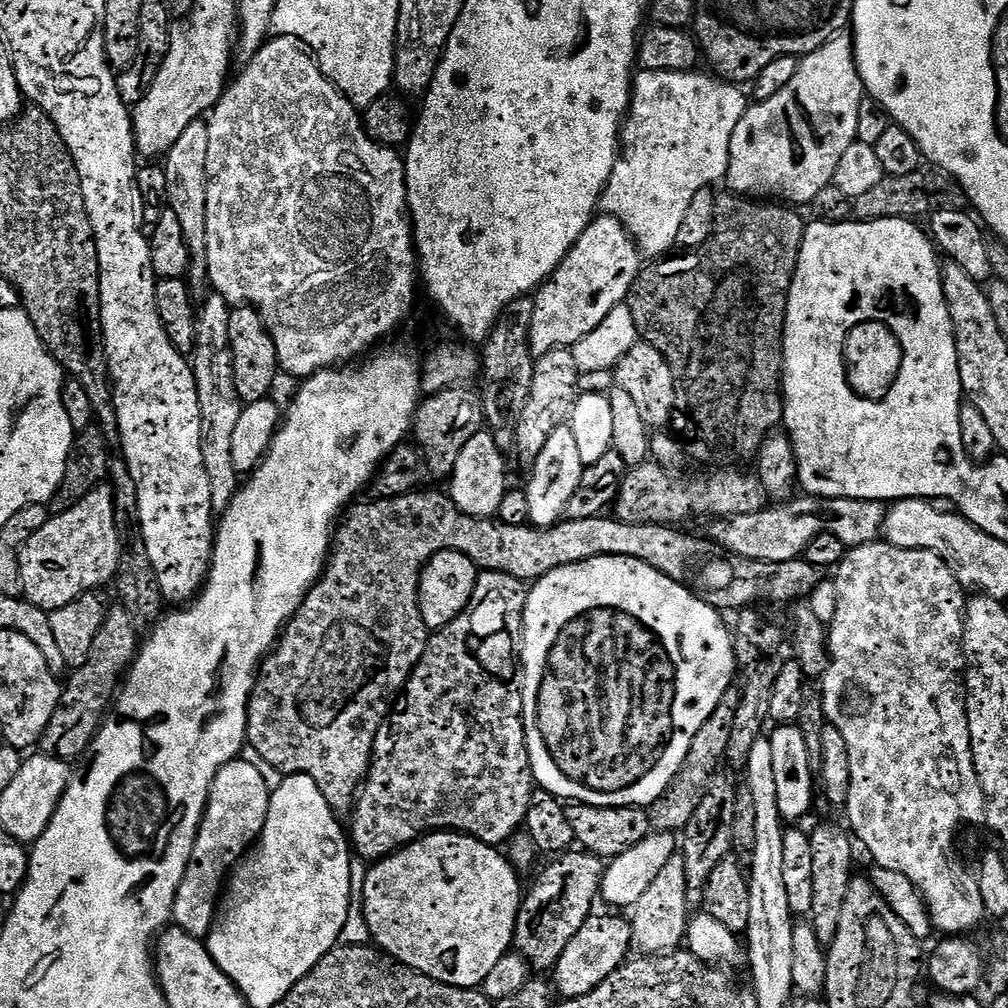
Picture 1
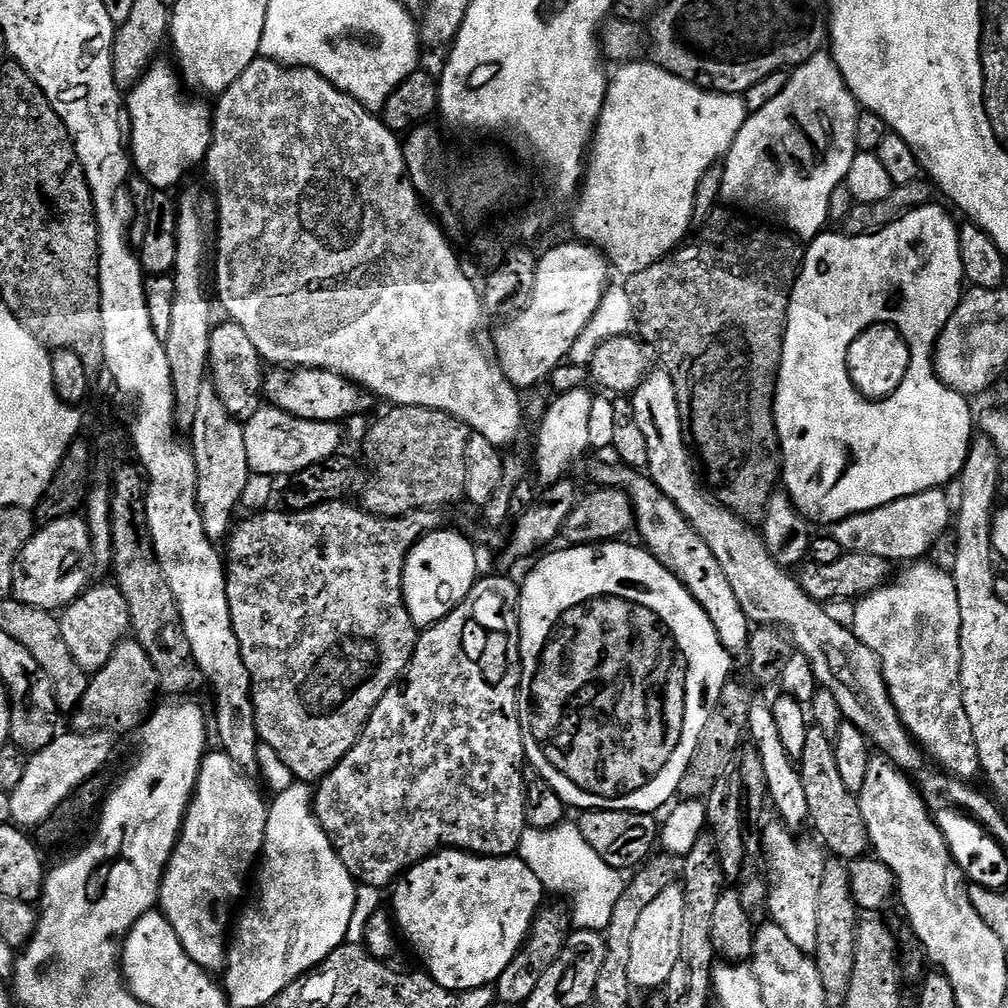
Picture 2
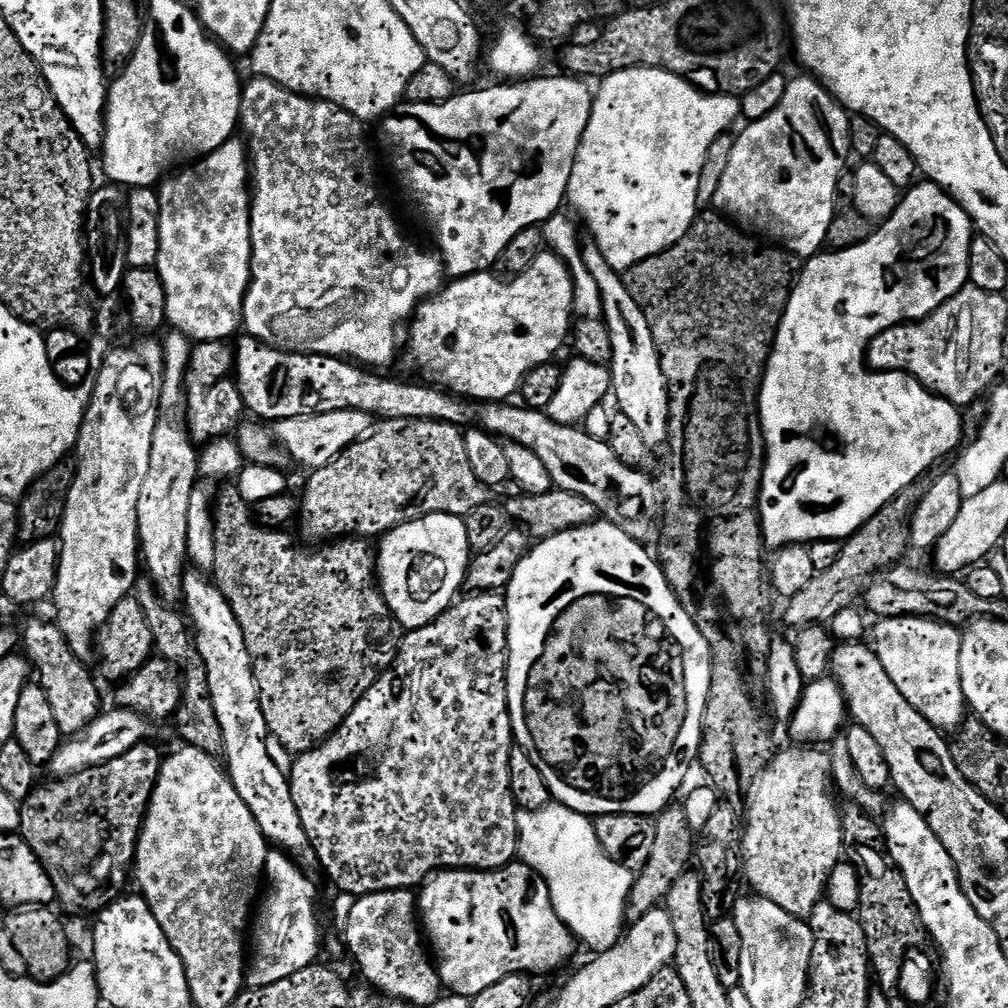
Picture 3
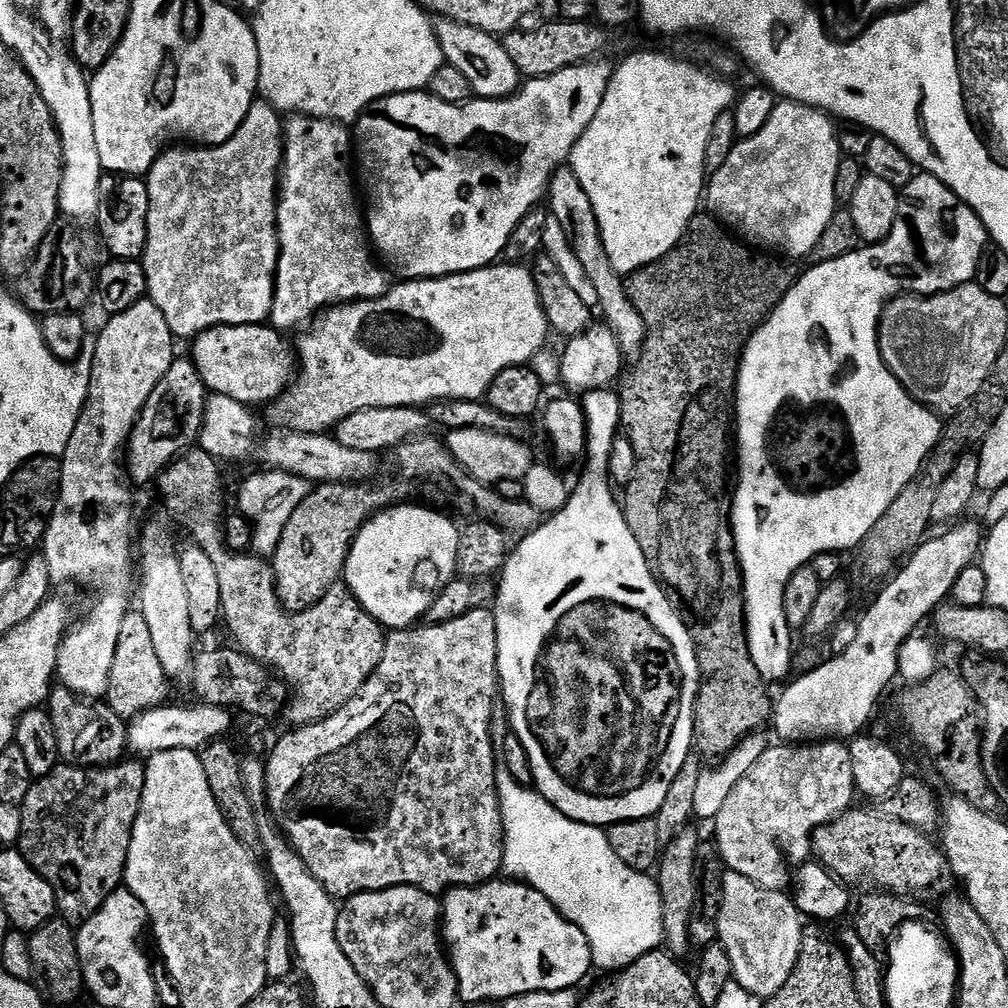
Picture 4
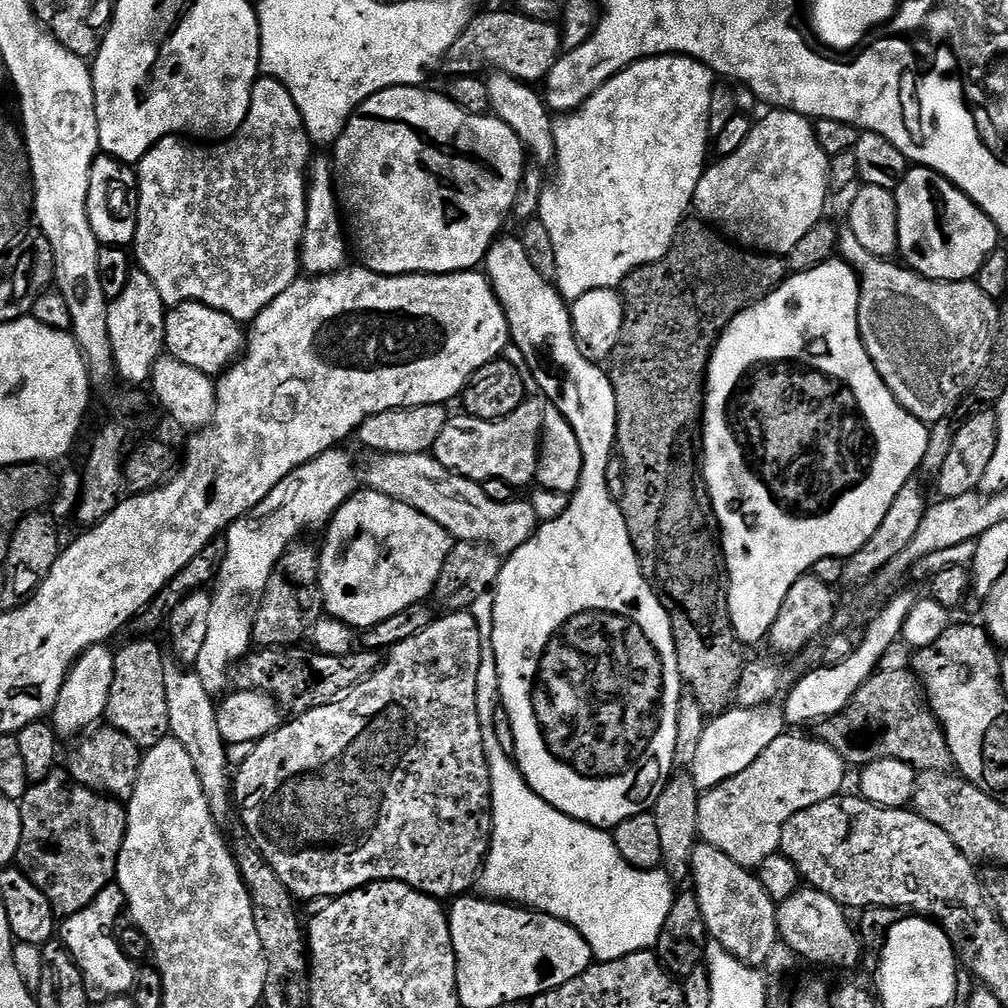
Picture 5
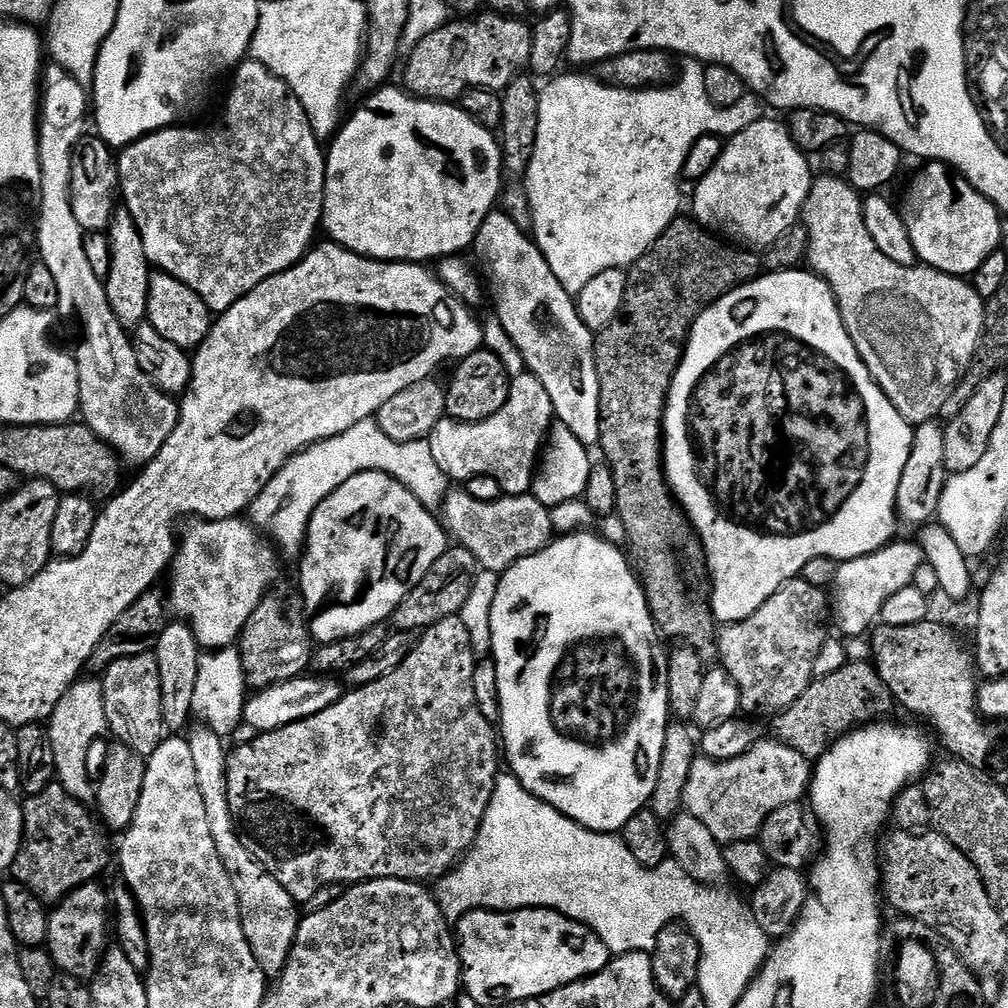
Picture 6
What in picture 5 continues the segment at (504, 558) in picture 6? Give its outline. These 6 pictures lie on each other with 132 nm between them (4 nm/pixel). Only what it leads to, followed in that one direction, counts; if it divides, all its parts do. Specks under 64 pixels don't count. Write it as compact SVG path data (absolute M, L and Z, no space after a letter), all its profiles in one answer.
M394 454L393 456L377 455L368 469L363 469L364 480L371 491L386 494L438 522L448 531L456 542L470 544L491 544L492 549L502 558L518 550L536 533L538 521L531 503L527 499L514 498L510 502L494 502L486 494L483 483L467 480L456 472L446 470L435 455Z

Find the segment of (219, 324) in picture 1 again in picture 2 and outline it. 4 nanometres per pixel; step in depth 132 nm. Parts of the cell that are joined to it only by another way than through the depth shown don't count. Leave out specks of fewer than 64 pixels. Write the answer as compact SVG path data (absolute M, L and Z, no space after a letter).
M206 382L202 386L198 398L198 414L194 414L190 435L192 435L192 440L190 439L192 457L196 463L196 485L198 506L202 514L202 530L206 530L206 538L220 542L234 527L232 515L235 514L236 508L241 507L242 490L246 490L250 473L246 462L243 423L228 413L211 383Z

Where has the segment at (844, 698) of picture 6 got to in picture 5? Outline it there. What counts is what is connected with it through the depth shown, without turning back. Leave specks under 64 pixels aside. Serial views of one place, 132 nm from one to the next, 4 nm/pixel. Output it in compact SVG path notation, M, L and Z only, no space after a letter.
M879 670L873 672L871 678L856 691L848 707L837 716L828 717L819 728L819 739L830 745L848 766L863 766L875 760L894 758L898 762L906 762L916 769L917 773L946 772L953 767L944 728L937 722L919 680L911 671L894 670L894 674L886 674Z

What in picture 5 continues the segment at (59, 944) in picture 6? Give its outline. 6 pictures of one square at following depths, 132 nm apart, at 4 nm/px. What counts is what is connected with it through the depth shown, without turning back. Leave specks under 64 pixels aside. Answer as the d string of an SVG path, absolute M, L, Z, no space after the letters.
M113 882L107 888L102 889L98 894L98 898L94 898L94 902L90 902L90 906L78 910L78 914L63 917L62 923L59 925L59 939L70 950L70 954L82 974L82 982L86 986L89 1001L99 1002L109 1000L112 996L128 996L136 986L137 965L132 965L131 958L120 949L119 942L112 937L112 931L116 928L116 919L119 918L120 912L122 916L125 908L126 901L122 890L119 884Z

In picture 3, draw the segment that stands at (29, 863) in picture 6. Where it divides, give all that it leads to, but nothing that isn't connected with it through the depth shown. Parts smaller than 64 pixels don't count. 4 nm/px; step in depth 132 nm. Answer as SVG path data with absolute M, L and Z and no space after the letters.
M138 744L102 765L41 783L21 803L18 834L28 843L30 850L34 850L38 862L42 862L50 882L54 882L56 898L61 905L95 909L101 903L100 895L111 886L112 880L120 884L127 872L129 875L136 859L136 840L144 824L144 813L148 811L153 786L163 764L162 752L150 744Z

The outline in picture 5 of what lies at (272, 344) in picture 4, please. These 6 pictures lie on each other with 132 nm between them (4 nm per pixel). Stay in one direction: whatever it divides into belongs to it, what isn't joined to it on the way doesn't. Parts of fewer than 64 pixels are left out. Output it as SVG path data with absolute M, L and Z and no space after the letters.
M193 300L169 307L164 321L164 347L167 355L213 378L227 372L241 359L246 347L246 328L241 321L230 318L230 314L222 310L214 310Z

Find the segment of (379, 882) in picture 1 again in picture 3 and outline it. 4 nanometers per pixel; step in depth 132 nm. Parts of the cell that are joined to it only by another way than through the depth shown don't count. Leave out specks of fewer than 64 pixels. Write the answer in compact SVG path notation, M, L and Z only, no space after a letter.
M513 862L494 872L441 870L429 876L419 889L418 913L427 943L438 961L443 987L453 996L477 996L507 976L552 972L562 967L578 948L571 930L554 910L546 882L523 862Z

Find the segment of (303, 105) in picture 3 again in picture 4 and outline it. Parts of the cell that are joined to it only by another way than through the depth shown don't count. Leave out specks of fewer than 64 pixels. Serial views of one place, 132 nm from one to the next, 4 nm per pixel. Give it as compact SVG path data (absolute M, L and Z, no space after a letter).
M299 114L289 115L284 120L284 167L280 174L276 206L280 257L276 267L276 293L272 299L270 317L271 327L277 330L292 328L303 320L311 321L317 313L329 306L347 304L354 300L376 300L390 287L389 273L378 263L369 241L361 201L360 204L356 201L358 184L354 179L354 164L350 159L353 152L353 133L337 120Z

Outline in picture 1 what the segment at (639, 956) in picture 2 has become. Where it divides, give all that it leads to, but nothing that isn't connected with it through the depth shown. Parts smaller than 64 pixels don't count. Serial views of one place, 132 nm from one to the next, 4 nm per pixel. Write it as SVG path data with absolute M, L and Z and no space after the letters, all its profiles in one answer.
M677 854L662 866L658 878L646 889L646 894L638 898L636 907L631 913L632 942L645 956L659 956L679 949L685 943L688 931L690 909L686 898L686 866L683 855Z

